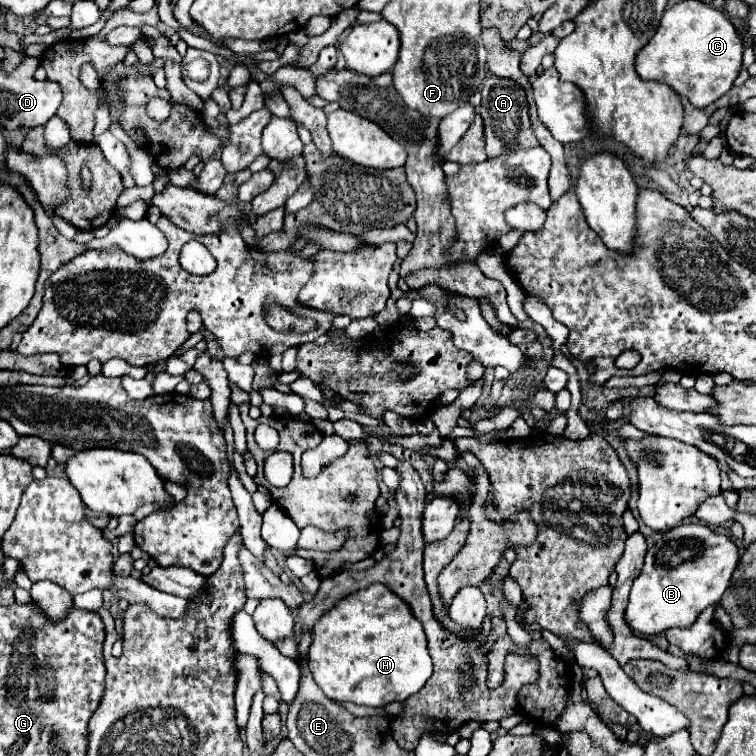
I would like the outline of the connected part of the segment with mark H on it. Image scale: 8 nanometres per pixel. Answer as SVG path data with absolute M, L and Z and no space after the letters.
M372 584L342 598L316 622L310 646L310 670L322 692L336 702L386 706L390 702L404 702L416 694L432 676L432 660L424 628L414 618L410 606L384 584Z

